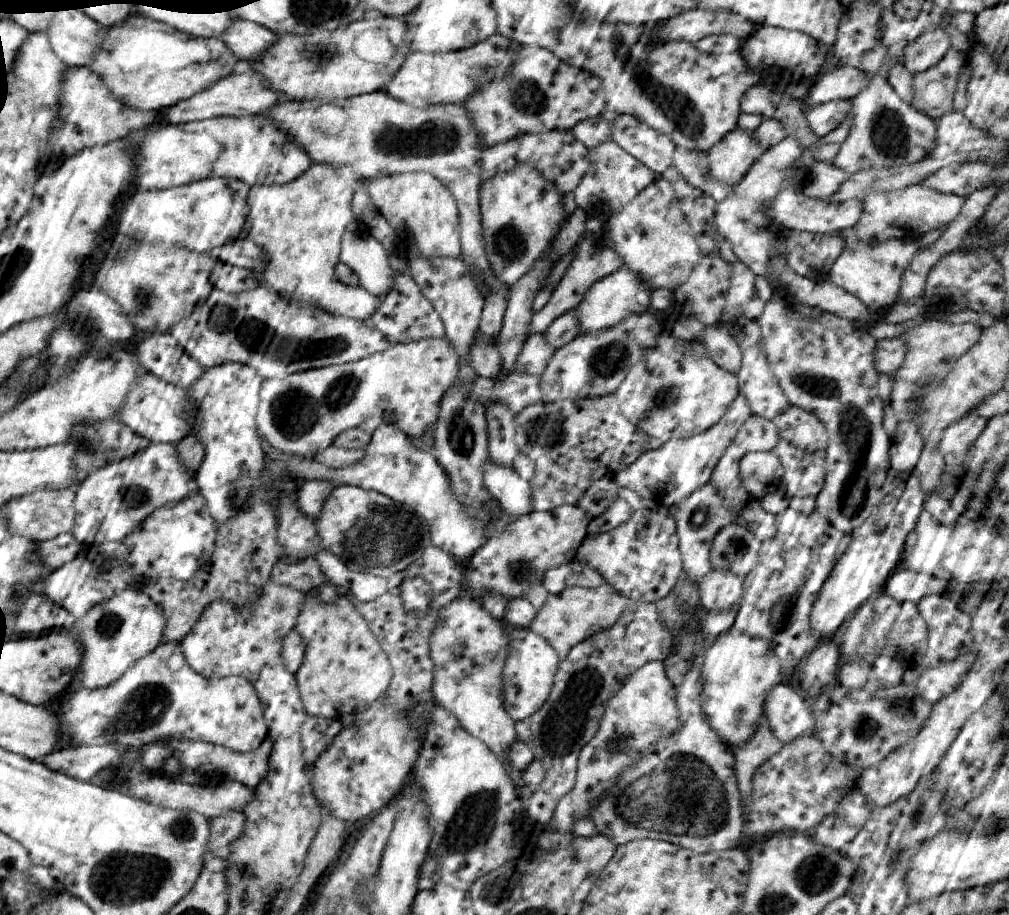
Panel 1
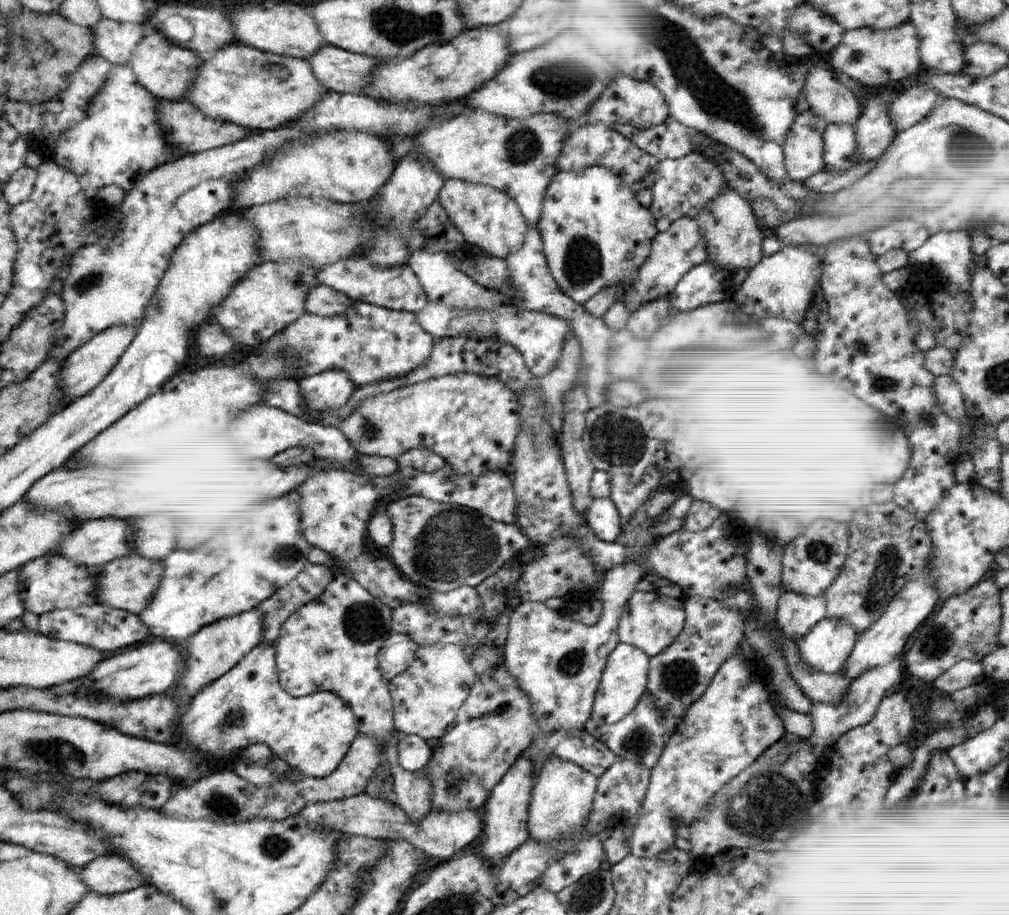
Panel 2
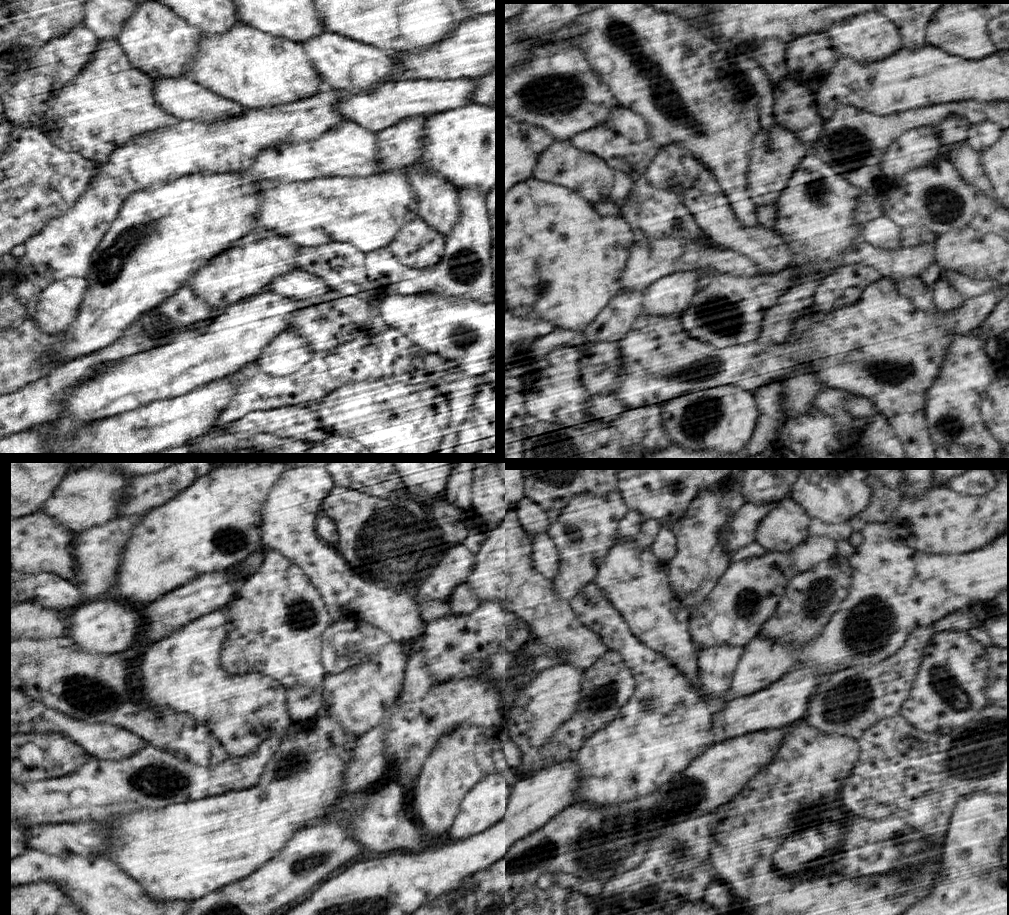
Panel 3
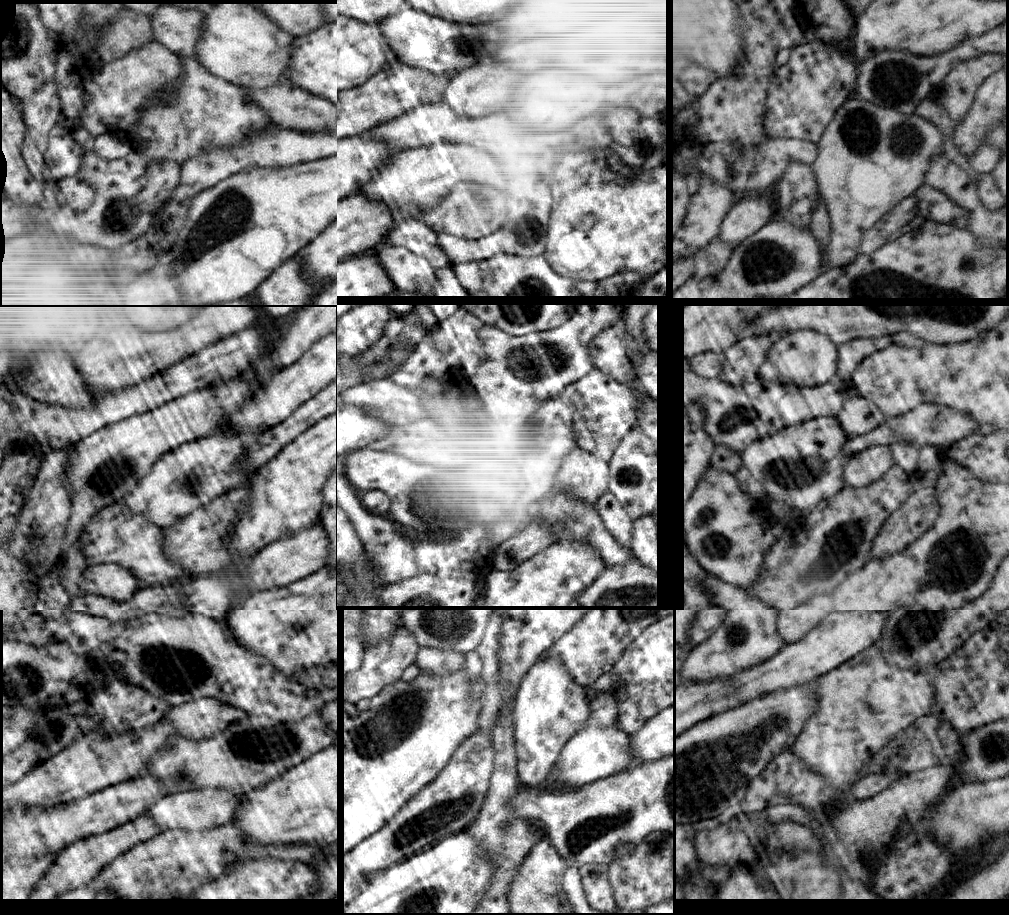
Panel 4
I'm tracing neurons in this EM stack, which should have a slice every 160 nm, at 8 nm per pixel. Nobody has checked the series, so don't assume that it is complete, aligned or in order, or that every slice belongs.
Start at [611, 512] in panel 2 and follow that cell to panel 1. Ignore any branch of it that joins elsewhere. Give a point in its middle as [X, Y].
[513, 494]

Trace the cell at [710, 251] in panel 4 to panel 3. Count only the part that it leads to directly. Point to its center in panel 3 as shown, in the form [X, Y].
[883, 349]

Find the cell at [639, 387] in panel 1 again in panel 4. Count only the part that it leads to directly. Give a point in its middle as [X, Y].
[803, 358]

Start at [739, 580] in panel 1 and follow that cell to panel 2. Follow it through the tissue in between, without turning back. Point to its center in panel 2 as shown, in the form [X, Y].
[798, 614]

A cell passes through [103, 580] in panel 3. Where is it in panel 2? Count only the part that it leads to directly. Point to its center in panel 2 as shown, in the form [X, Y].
[130, 584]

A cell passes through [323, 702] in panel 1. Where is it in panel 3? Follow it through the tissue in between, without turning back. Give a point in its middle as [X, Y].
[359, 698]

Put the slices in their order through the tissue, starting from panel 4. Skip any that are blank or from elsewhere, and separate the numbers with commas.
4, 3, 2, 1

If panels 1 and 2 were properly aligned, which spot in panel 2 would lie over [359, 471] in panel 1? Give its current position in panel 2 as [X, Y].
[431, 486]

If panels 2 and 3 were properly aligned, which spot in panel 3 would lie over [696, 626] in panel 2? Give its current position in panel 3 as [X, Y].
[612, 655]

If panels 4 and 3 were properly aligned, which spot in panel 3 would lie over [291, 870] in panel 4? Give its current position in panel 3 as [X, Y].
[206, 905]

